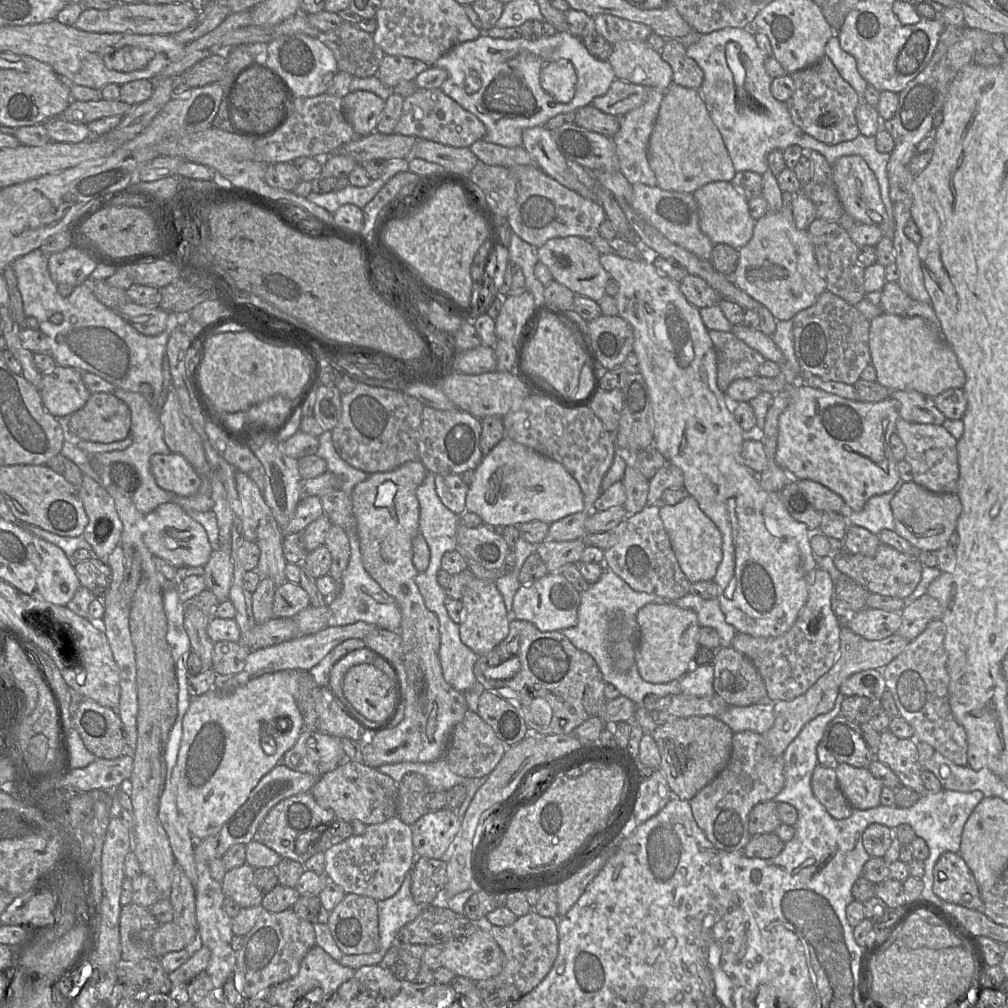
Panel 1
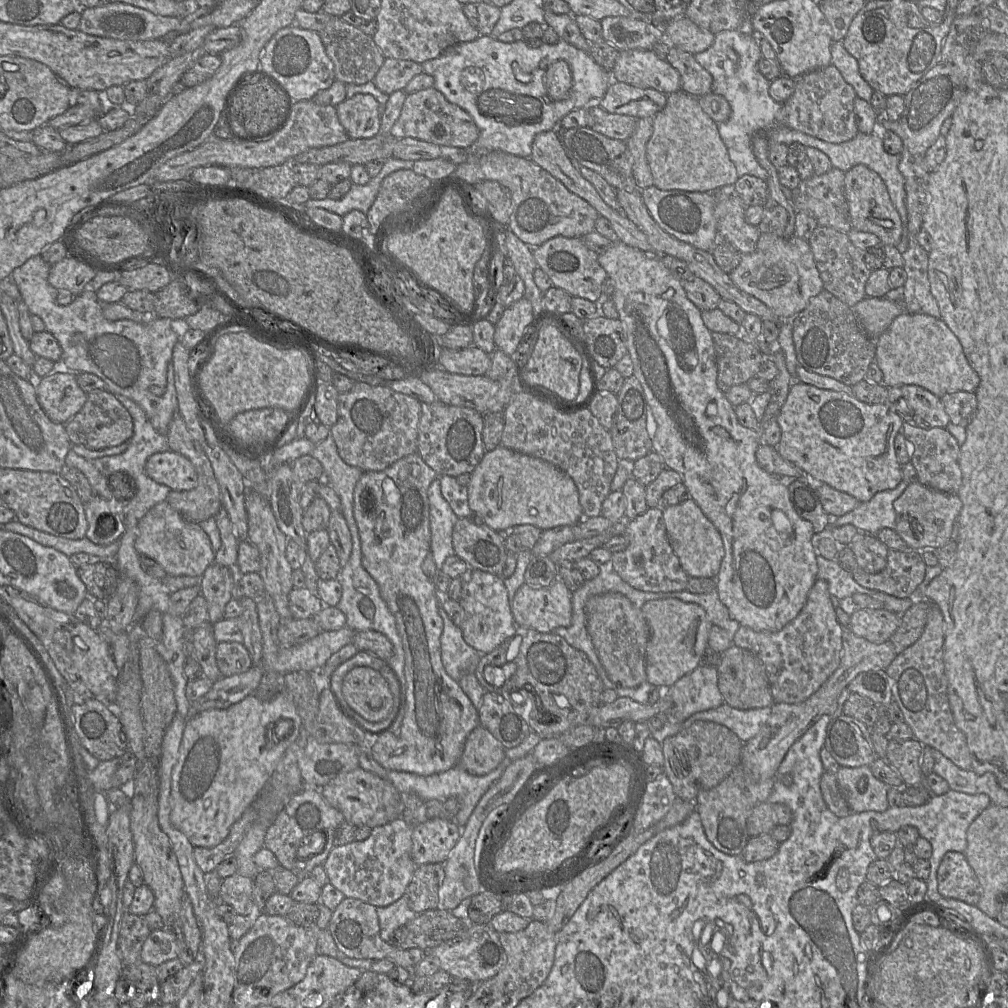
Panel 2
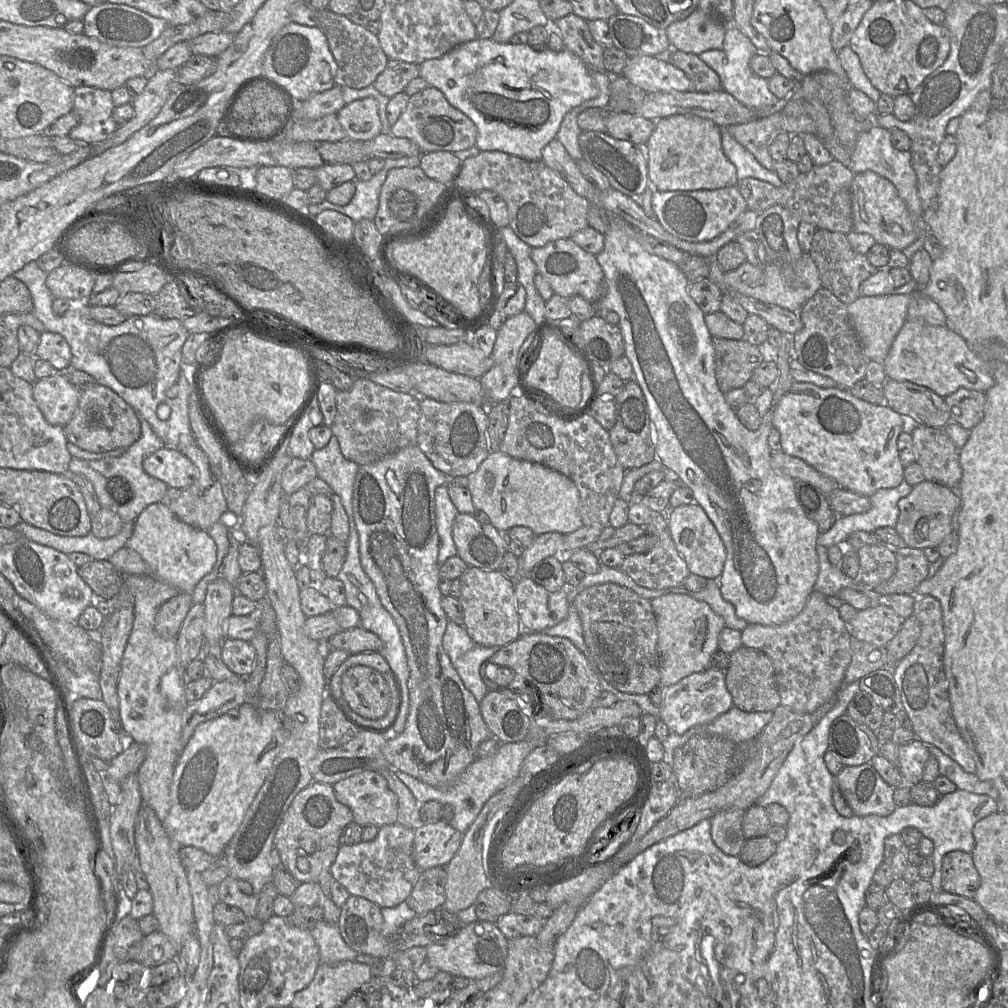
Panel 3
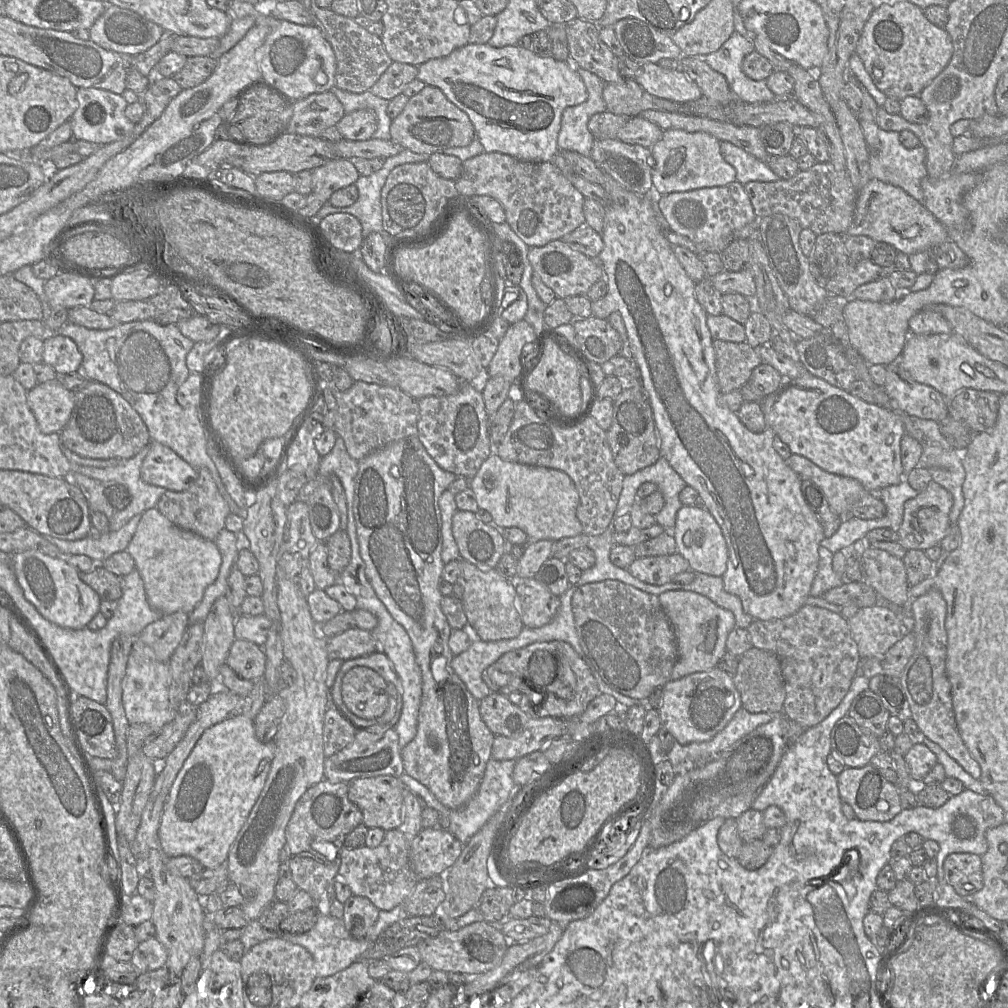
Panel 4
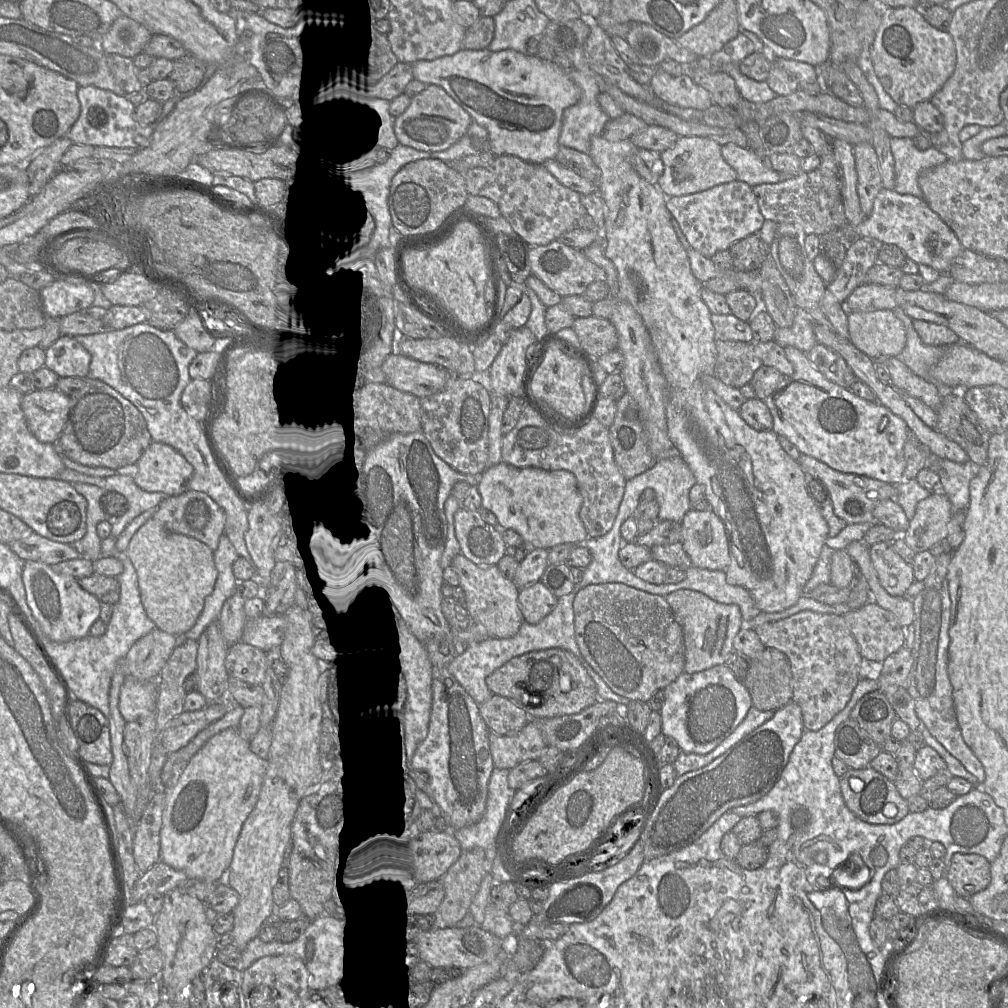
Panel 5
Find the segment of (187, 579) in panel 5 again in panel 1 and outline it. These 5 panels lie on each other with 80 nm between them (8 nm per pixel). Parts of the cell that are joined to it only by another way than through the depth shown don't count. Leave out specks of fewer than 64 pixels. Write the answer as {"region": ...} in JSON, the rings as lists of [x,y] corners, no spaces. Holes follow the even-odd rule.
{"region":[[[173,502],[161,504],[144,516],[143,542],[153,555],[176,568],[204,567],[214,548],[203,526]]]}

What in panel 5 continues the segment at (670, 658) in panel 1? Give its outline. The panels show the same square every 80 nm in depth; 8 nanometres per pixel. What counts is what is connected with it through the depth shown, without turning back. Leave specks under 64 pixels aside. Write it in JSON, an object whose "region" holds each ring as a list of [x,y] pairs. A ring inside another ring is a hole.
{"region":[[[688,589],[674,591],[664,597],[670,609],[682,628],[685,646],[684,673],[701,672],[717,665],[724,665],[727,657],[734,652],[733,641],[744,626],[740,608],[737,605],[727,605],[716,602],[705,594]]]}

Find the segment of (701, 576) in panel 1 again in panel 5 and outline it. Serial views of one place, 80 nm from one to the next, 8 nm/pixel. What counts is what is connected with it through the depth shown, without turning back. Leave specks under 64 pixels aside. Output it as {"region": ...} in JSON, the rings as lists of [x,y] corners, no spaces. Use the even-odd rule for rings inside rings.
{"region":[[[690,509],[680,522],[681,545],[692,566],[725,571],[730,564],[726,531],[719,517],[709,510]]]}

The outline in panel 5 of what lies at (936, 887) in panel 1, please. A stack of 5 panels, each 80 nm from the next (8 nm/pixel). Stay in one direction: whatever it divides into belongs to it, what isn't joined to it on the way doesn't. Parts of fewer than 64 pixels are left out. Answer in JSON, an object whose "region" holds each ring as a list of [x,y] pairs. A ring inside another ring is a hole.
{"region":[[[955,853],[945,877],[958,896],[969,898],[989,885],[990,862],[979,854]]]}

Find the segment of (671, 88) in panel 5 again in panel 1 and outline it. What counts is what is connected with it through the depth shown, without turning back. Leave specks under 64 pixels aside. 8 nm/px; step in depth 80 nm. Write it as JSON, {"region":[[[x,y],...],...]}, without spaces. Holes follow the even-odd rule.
{"region":[[[624,40],[617,42],[613,45],[613,52],[608,61],[614,69],[616,78],[631,84],[666,91],[673,83],[672,68],[646,41]]]}

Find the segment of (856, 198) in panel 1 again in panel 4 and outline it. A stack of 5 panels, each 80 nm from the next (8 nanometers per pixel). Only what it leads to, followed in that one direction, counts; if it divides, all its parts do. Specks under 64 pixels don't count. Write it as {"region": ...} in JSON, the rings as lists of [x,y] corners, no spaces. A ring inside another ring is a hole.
{"region":[[[872,178],[858,191],[854,220],[846,235],[868,236],[876,243],[890,244],[906,255],[928,251],[933,246],[950,241],[947,228],[924,204],[915,200],[901,188],[876,178]]]}

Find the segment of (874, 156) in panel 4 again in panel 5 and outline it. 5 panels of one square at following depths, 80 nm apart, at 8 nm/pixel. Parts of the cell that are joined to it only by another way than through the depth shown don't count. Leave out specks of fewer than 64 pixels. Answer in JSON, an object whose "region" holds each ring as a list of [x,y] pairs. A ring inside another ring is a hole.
{"region":[[[890,137],[889,143],[894,157],[894,190],[900,194],[923,198],[918,184],[920,172],[947,162],[947,157],[934,147],[924,151],[917,149],[911,138]]]}

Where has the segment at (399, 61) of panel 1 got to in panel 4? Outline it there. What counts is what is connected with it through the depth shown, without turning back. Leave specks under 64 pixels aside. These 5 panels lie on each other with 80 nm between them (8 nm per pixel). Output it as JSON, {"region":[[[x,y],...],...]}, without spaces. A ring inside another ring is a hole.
{"region":[[[393,61],[369,90],[376,96],[391,100],[401,94],[417,74],[418,66]]]}

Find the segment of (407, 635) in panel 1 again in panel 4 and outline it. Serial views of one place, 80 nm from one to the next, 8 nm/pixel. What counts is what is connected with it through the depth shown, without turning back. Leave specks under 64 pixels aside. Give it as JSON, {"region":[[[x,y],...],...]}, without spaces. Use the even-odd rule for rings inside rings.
{"region":[[[408,436],[393,441],[358,462],[353,515],[365,576],[377,598],[408,634],[416,662],[421,670],[422,697],[417,733],[400,752],[404,772],[426,786],[444,806],[458,809],[465,806],[478,791],[487,762],[491,759],[495,737],[481,718],[480,702],[473,697],[452,669],[451,662],[454,655],[448,646],[452,628],[440,607],[443,596],[439,591],[439,581],[445,564],[441,559],[442,534],[438,500],[453,481],[464,476],[458,476],[439,467],[418,436]]]}

